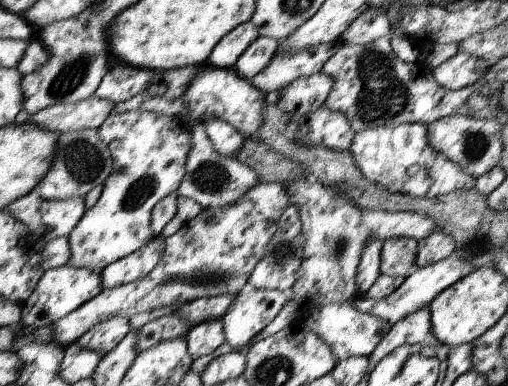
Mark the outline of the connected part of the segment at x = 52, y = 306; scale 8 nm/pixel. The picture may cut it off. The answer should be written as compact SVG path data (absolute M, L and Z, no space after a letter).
M63 265L45 270L33 294L22 304L21 324L34 330L39 327L49 327L56 320L71 314L103 290L100 274L93 269L75 268L73 265Z

